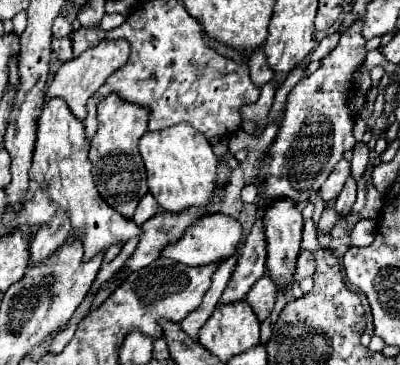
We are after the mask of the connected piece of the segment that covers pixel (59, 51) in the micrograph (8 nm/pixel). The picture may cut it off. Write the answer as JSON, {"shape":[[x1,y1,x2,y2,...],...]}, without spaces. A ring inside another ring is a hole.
{"shape":[[53,38,53,52,61,58,61,62,67,62,73,58,71,54,71,40,69,38]]}

